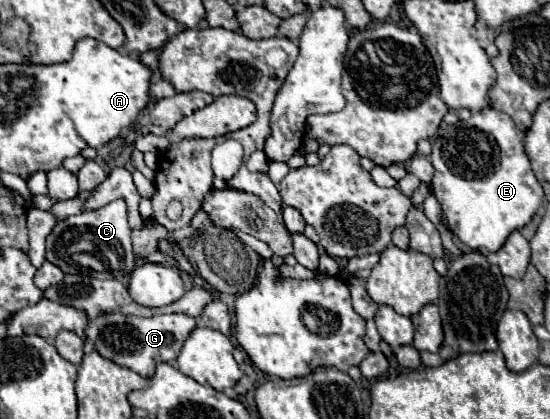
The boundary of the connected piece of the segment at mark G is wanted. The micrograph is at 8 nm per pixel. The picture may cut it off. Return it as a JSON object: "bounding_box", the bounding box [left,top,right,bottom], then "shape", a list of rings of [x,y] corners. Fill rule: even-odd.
{"bounding_box":[84,313,196,379],"shape":[[[102,313],[96,319],[90,319],[84,329],[84,341],[88,341],[102,357],[136,371],[138,375],[150,379],[156,365],[162,361],[174,361],[196,327],[196,321],[190,315],[168,313],[154,317],[136,317],[122,313]]]}

